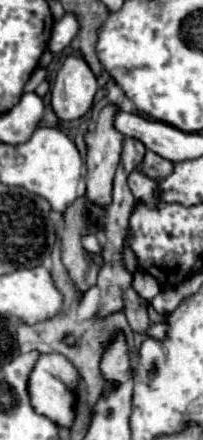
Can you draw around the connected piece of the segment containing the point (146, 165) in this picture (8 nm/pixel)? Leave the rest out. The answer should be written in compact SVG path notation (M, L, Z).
M148 150L142 160L142 174L150 176L150 178L164 178L164 176L168 176L168 172L172 172L172 162L164 160L162 156L156 156L156 152Z

